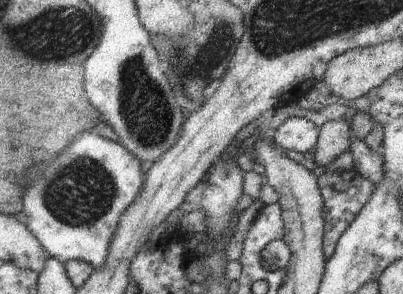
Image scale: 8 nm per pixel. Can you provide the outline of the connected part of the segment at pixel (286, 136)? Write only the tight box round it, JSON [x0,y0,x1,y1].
[269,118,319,155]

